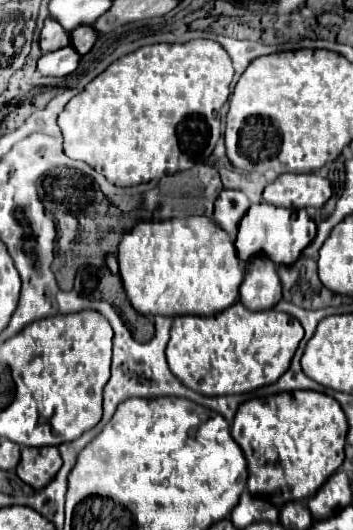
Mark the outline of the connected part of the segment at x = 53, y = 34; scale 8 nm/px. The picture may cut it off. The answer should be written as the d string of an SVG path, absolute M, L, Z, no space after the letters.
M45 19L45 27L41 29L41 39L39 39L39 47L43 53L51 53L57 51L61 47L69 45L69 33L53 19Z

